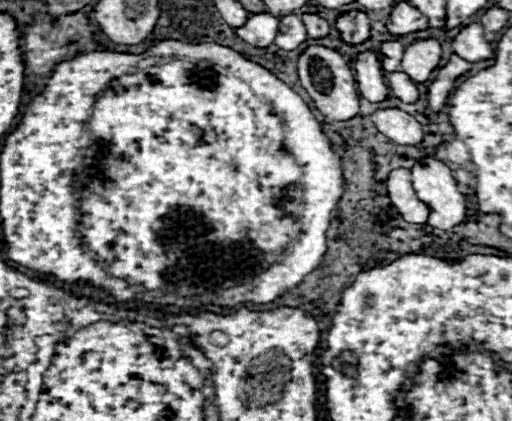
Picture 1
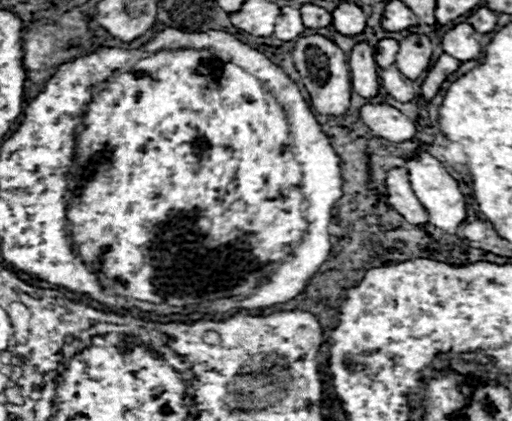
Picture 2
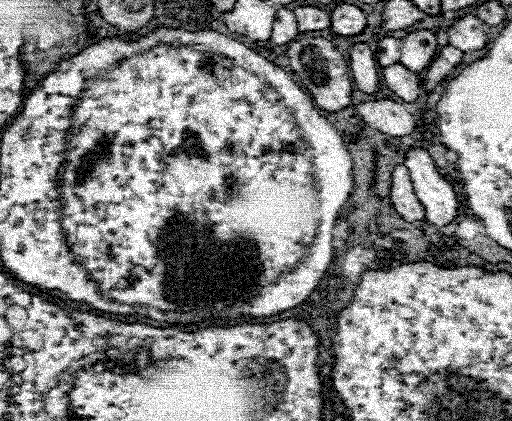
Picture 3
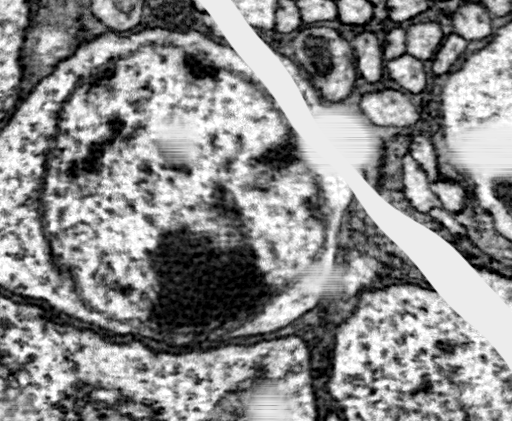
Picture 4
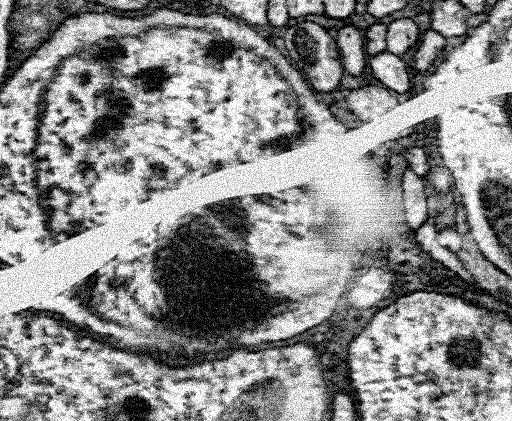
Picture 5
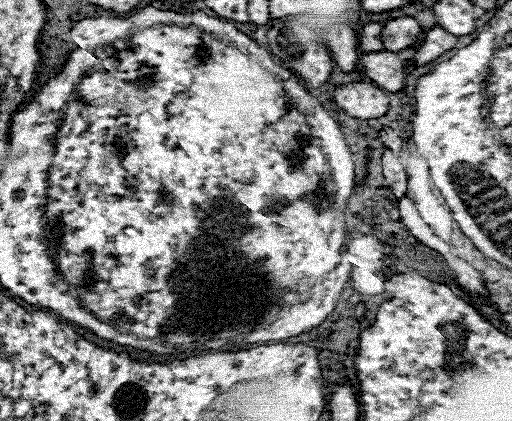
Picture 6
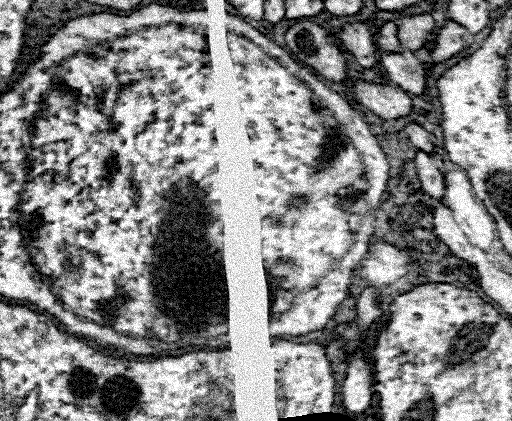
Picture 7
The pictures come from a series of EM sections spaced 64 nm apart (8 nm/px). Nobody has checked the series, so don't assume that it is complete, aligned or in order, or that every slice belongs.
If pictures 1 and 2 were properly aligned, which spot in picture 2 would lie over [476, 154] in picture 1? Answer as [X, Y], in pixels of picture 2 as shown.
[476, 155]

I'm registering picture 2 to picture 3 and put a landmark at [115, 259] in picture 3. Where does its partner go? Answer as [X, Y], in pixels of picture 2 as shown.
[109, 260]

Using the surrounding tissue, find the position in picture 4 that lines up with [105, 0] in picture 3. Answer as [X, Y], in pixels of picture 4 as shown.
[99, 4]

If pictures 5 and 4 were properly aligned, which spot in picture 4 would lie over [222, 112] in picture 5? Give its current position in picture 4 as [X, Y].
[201, 132]

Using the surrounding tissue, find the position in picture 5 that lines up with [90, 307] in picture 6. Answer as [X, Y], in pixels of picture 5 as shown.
[92, 312]

